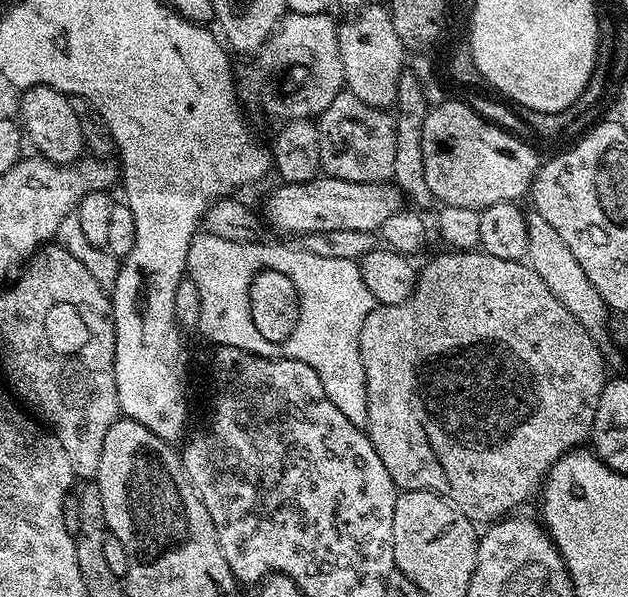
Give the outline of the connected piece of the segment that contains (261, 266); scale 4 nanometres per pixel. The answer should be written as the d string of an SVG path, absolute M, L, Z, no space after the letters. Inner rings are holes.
M199 232L190 241L188 255L188 277L196 284L200 296L200 312L197 325L206 329L206 338L213 345L236 347L237 350L261 358L277 357L278 346L267 340L253 323L250 286L259 270L284 272L298 286L338 286L338 405L340 412L352 420L352 424L365 427L366 424L366 381L364 366L360 364L360 354L354 347L354 338L342 342L342 334L354 334L360 330L364 320L374 309L376 303L368 284L360 276L358 262L335 260L316 256L316 252L303 250L301 245L265 246L262 240L237 242L224 240L215 234Z

